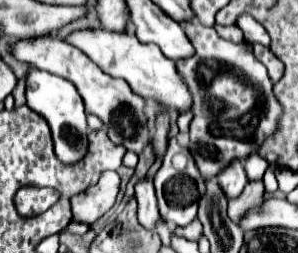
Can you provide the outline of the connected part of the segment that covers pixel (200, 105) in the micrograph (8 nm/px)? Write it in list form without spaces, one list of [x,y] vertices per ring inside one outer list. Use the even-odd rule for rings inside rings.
[[[198,19],[182,27],[196,47],[194,57],[176,61],[178,71],[194,95],[194,119],[190,123],[188,149],[204,179],[214,179],[218,171],[226,169],[234,159],[244,161],[246,155],[258,151],[258,147],[278,131],[282,105],[274,95],[274,83],[268,77],[266,67],[252,51],[252,43],[222,39],[214,27],[202,25]]]

